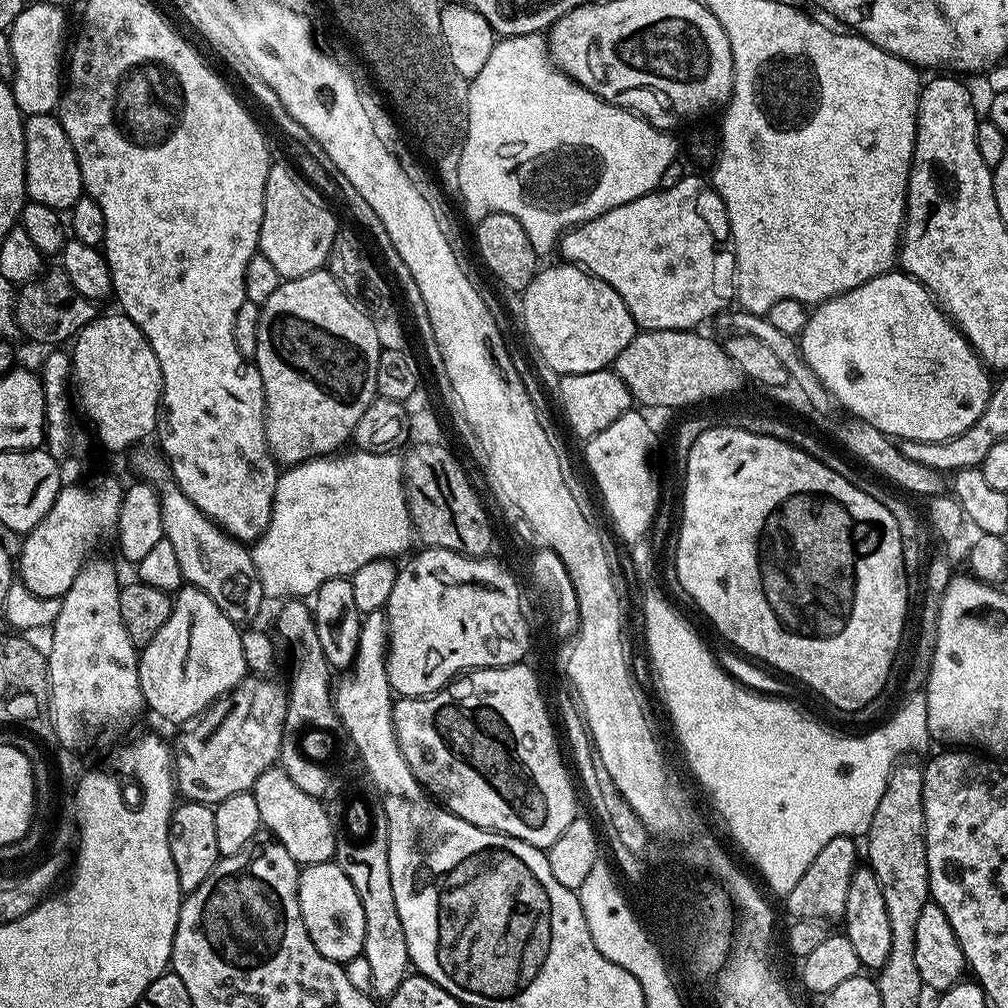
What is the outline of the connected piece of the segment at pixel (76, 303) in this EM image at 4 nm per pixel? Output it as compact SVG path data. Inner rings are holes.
M45 271L36 279L29 280L17 291L16 326L19 335L24 335L26 339L33 340L36 344L64 346L75 338L90 321L96 319L98 309L90 298L82 298L82 294L74 290L70 278L66 278L64 271L55 271Z

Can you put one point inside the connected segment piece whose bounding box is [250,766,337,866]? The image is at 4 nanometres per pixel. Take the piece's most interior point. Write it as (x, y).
(300, 823)

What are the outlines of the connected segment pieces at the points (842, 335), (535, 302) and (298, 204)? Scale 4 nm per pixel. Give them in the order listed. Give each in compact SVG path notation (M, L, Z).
M900 270L887 272L878 278L870 278L870 282L866 282L854 290L843 292L840 296L825 300L823 304L815 305L811 309L806 326L799 334L798 347L812 373L820 379L822 386L837 405L841 404L842 407L849 408L846 410L851 415L872 423L878 430L891 438L903 438L905 440L949 440L954 438L970 426L974 426L974 422L978 422L982 410L986 410L988 399L992 397L994 391L993 377L988 377L990 375L989 369L985 367L980 355L972 348L972 343L945 316L943 308L936 303L936 299L913 276Z
M555 262L549 268L541 267L536 276L522 293L524 300L524 328L532 339L538 355L544 359L548 368L553 368L560 376L570 374L590 374L612 366L625 350L626 346L638 333L630 310L626 310L626 302L604 280L597 280L584 271L579 264Z
M273 163L270 174L266 174L259 255L267 258L284 280L302 278L311 272L321 271L327 265L337 231L335 214L326 205L312 200L311 194L286 165Z

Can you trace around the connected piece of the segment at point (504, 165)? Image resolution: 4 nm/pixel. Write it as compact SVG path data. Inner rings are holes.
M543 35L534 36L505 36L497 39L490 50L490 58L486 58L486 66L478 70L478 74L469 83L468 125L464 134L461 162L458 164L459 199L464 200L464 208L468 211L469 221L475 222L486 218L486 214L501 212L510 214L510 218L518 218L522 222L522 230L526 230L526 238L530 238L530 246L538 254L544 254L557 247L558 241L569 228L584 224L588 220L598 218L603 212L614 210L626 202L634 202L634 198L642 198L647 192L655 192L660 188L662 174L666 166L677 155L676 144L669 133L662 128L656 128L650 121L627 108L606 102L601 96L595 96L589 88L584 88L576 80L571 80L565 72L560 71L552 63L546 40Z

